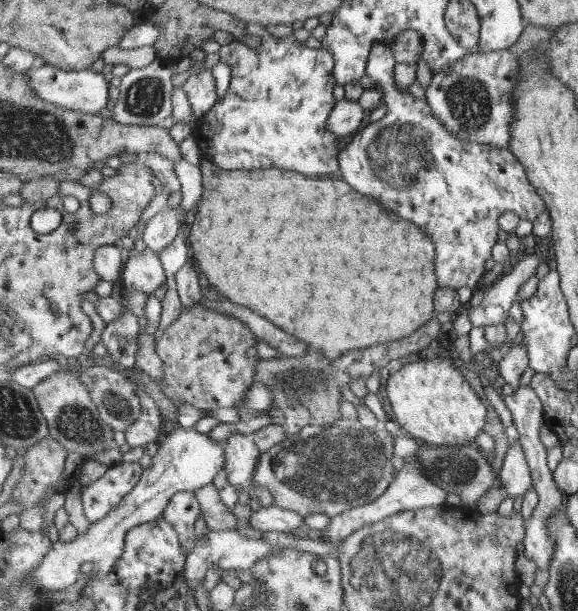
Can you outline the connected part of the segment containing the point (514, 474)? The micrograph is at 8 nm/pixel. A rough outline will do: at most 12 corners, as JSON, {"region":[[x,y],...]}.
{"region":[[518,439],[508,449],[500,473],[506,497],[535,489]]}

